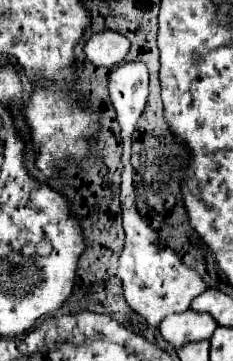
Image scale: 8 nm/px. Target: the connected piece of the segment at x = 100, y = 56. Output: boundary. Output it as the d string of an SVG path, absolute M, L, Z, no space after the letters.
M102 30L88 38L88 42L84 44L84 54L95 66L110 68L126 58L128 48L128 38L112 30Z

